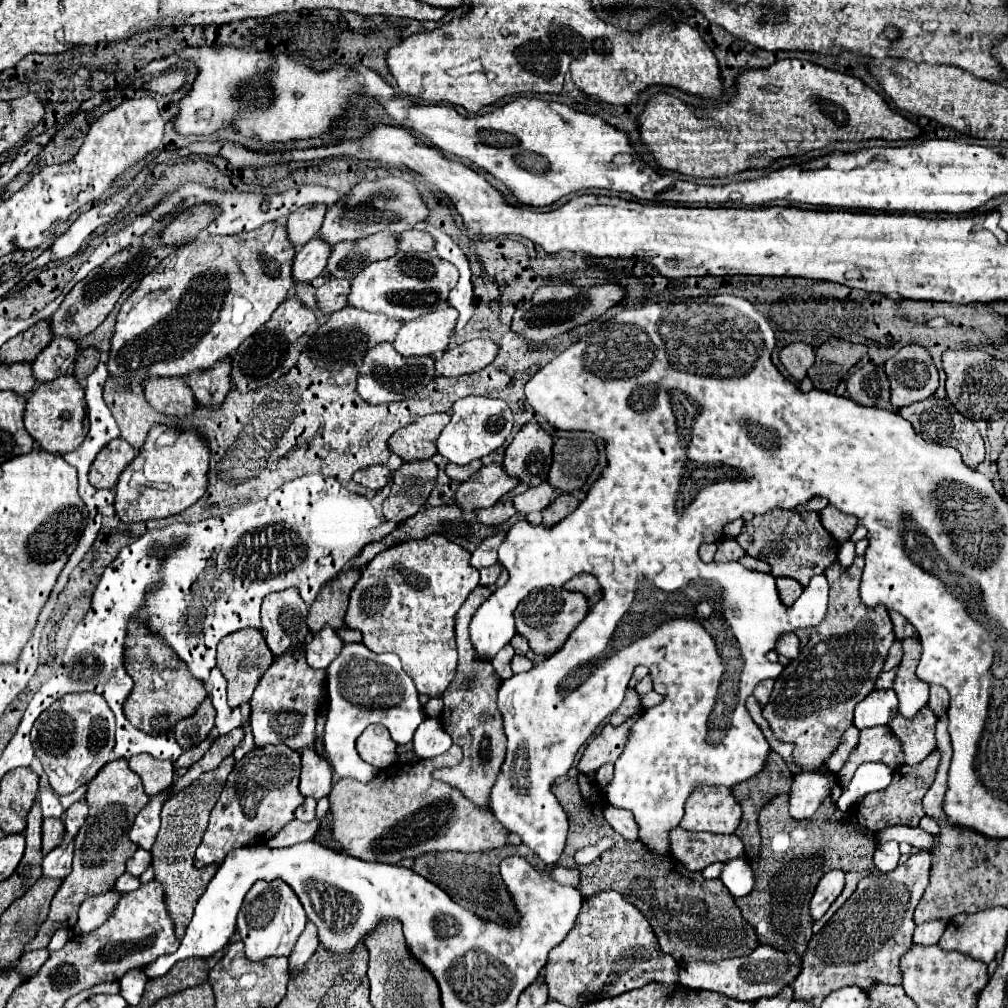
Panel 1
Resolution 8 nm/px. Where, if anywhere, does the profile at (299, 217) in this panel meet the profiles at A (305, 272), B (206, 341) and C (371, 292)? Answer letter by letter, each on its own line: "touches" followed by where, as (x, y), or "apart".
A: touches (306, 242)
B: touches (288, 239)
C: apart

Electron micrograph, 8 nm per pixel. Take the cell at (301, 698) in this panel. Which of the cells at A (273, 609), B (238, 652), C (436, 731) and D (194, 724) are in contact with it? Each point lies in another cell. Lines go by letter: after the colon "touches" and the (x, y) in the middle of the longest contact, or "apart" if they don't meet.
A: touches (282, 655)
B: touches (260, 679)
C: touches (327, 689)
D: apart

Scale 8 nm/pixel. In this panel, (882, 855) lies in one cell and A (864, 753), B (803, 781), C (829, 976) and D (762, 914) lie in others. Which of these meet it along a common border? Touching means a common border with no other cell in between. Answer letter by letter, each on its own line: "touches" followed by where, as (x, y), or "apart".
A: apart
B: apart
C: touches (888, 871)
D: touches (873, 857)

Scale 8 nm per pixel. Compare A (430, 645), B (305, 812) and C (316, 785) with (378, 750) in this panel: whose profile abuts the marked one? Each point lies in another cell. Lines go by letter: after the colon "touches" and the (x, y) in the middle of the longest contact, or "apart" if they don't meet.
A: apart
B: apart
C: apart

